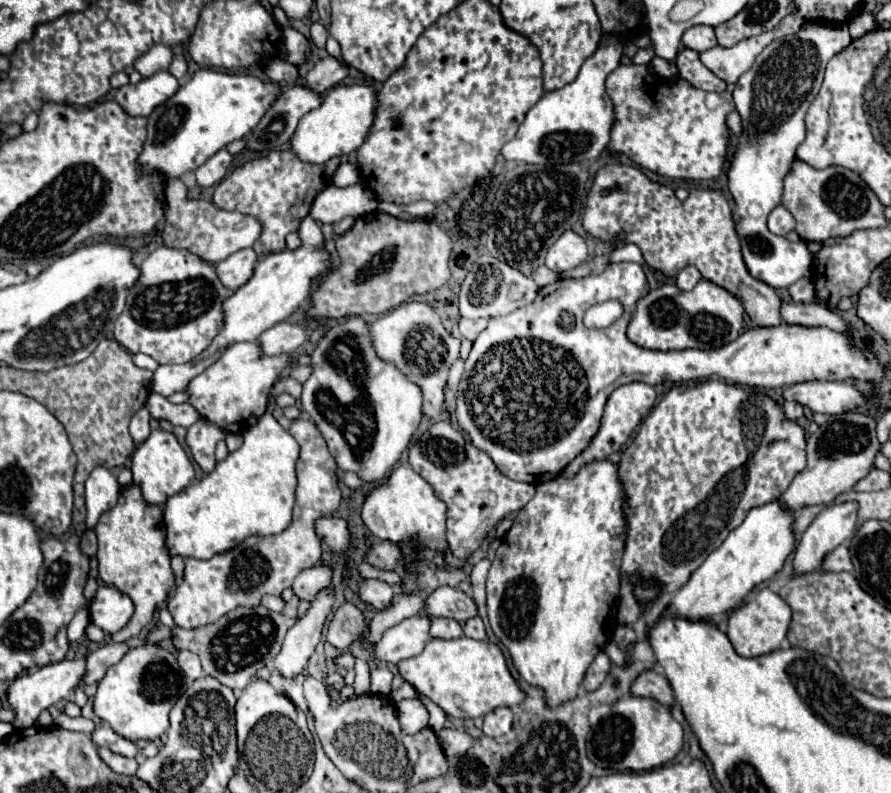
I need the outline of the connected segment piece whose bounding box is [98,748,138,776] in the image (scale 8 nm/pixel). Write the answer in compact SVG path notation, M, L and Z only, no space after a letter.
M98 748L98 754L100 754L100 758L102 758L114 772L126 774L126 776L134 776L134 774L136 774L136 768L138 768L136 758L126 758L126 756L114 754L114 752L110 752L108 748Z

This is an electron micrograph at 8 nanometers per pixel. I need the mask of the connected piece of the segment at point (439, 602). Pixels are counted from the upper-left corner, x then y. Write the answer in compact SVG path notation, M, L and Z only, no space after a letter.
M440 586L432 594L428 594L424 614L428 614L430 618L444 616L444 618L454 618L458 622L464 622L468 618L478 616L478 608L474 598L470 598L468 594L450 586Z

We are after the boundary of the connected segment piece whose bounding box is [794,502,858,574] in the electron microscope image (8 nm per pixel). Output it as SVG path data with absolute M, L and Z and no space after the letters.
M846 502L846 504L832 504L826 506L816 520L808 526L808 530L802 534L796 552L794 552L794 574L808 574L814 572L822 566L824 556L828 556L836 546L840 546L844 540L854 536L856 530L856 510L858 504L856 502Z

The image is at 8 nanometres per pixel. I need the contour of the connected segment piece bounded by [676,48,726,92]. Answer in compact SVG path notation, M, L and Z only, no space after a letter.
M682 48L676 58L676 68L678 68L678 76L682 80L688 80L688 84L692 84L694 88L710 90L710 92L724 92L726 90L726 84L720 78L716 78L700 62L700 56L694 50Z

